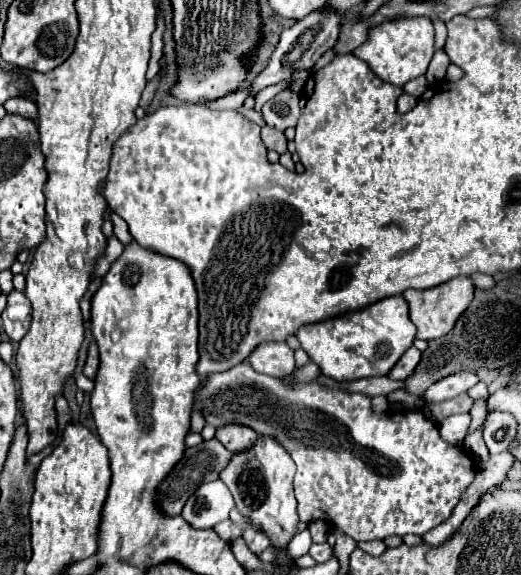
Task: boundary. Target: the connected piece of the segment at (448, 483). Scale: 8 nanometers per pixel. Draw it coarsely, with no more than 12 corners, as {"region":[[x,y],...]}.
{"region":[[249,362],[207,376],[215,428],[279,436],[299,518],[427,534],[477,462],[419,408],[375,414]]}

